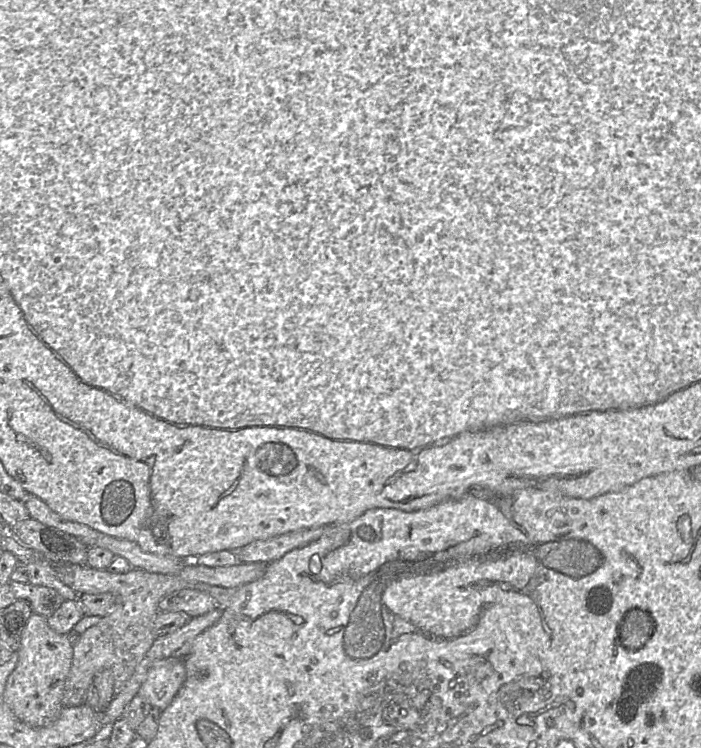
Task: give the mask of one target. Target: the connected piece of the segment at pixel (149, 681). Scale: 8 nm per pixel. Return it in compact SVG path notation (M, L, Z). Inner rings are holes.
M165 658L152 666L137 694L153 708L163 711L171 704L185 679L186 669L183 658Z

